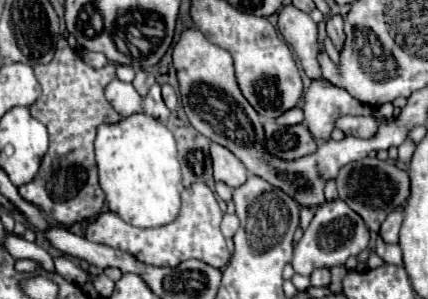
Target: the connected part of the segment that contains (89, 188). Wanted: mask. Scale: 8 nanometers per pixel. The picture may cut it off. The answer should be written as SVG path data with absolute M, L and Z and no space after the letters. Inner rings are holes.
M59 39L51 63L35 65L35 75L43 87L41 97L29 107L31 115L39 119L49 131L49 151L41 161L37 177L45 183L45 191L19 191L21 197L37 205L45 217L55 219L59 225L95 217L103 203L105 193L97 181L97 165L93 153L93 139L99 123L119 121L119 115L107 103L103 87L115 79L115 65L107 63L101 69L85 63L65 39Z

